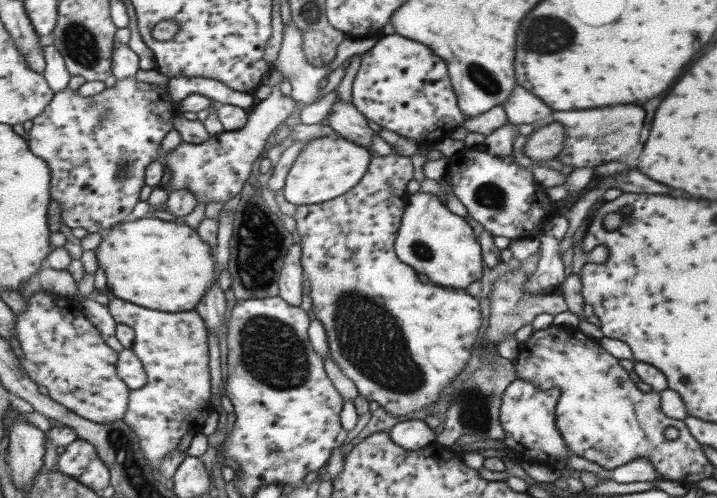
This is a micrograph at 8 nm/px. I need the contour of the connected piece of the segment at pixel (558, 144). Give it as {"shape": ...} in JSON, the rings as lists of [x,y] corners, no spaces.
{"shape":[[[550,120],[536,127],[534,132],[527,137],[527,142],[522,150],[534,162],[550,160],[564,148],[565,141],[564,125]]]}

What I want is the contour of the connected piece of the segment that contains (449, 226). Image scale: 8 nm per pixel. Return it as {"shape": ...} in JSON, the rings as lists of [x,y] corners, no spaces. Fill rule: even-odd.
{"shape":[[[434,194],[409,195],[394,245],[398,259],[417,273],[426,274],[430,282],[438,286],[466,288],[482,278],[483,256],[474,230],[464,217],[453,213]]]}

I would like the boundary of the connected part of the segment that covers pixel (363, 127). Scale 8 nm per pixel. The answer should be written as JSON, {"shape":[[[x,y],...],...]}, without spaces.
{"shape":[[[336,98],[327,118],[339,137],[362,147],[372,147],[375,131],[353,102],[342,102],[340,98]]]}

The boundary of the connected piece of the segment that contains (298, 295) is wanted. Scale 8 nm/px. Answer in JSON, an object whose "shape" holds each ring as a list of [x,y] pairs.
{"shape":[[[300,244],[290,246],[284,266],[280,272],[279,278],[279,296],[288,304],[300,306],[302,302],[302,282],[304,282],[304,273],[302,273],[300,264]]]}

